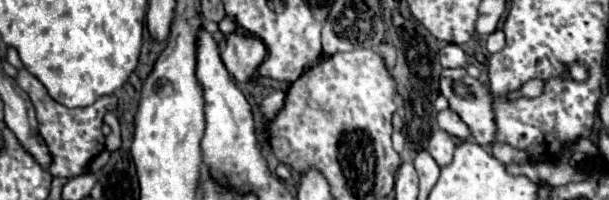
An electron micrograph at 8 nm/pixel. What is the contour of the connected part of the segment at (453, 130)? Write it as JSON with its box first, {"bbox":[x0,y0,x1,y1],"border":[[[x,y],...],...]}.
{"bbox":[438,110,470,140],"border":[[[442,110],[438,112],[438,124],[442,130],[446,130],[448,134],[466,140],[470,136],[470,128],[460,120],[460,116],[454,110]]]}

